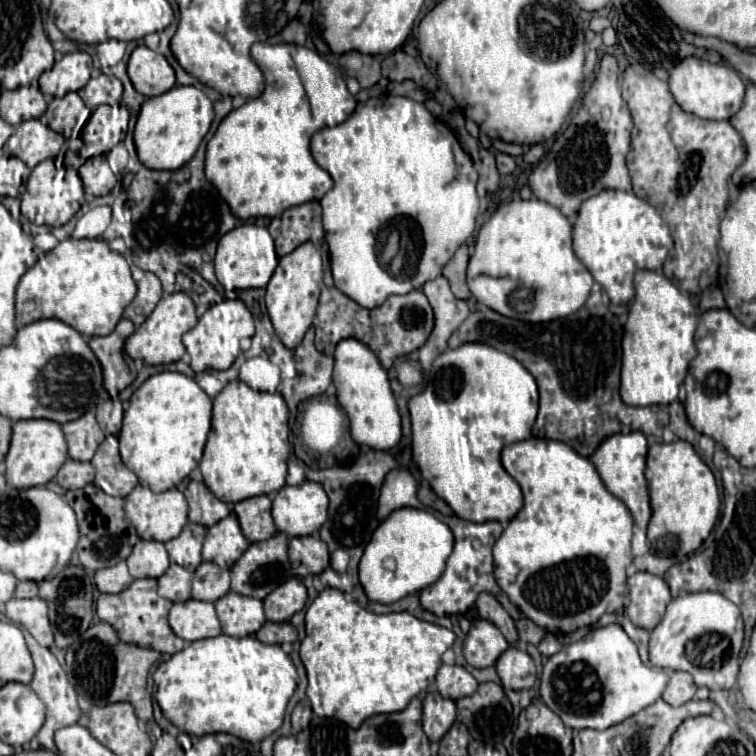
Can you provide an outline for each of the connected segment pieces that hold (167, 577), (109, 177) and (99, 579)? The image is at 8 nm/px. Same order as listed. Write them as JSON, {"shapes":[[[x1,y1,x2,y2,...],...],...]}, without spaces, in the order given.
{"shapes":[[[171,564,169,570,159,578,159,594,171,602,185,602,191,598,191,578,193,574,177,564]],[[95,156,89,158,81,168,79,168,79,176,83,180,83,188,85,194,89,198,97,198,97,196,105,196,113,190,113,186,117,184,115,174,111,172,107,158,105,156]],[[119,562,117,566,105,568,105,570,97,570,95,574,95,584,99,588,99,592,123,592,125,588,129,588,133,582,133,576,127,570,125,562]]]}

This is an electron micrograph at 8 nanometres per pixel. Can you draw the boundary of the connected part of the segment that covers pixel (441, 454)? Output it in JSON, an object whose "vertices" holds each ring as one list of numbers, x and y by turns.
{"vertices":[[463,344,457,350,445,350,433,362,429,380,433,386,413,396,408,403,413,424,413,460,417,462,421,476,459,518,469,522,497,520,507,524,523,506,523,494,519,484,501,466,501,450,507,442,519,442,531,436,539,403,535,378,523,368,521,362,505,352,499,352,487,344]]}

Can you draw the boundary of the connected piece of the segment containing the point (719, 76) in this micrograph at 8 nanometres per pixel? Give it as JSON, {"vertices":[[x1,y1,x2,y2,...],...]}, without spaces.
{"vertices":[[685,58,681,64,677,64,671,70,669,88,685,112,707,120,729,120,733,114,737,114,737,110,741,110,745,98,745,82,737,70,727,64,711,64,699,58]]}

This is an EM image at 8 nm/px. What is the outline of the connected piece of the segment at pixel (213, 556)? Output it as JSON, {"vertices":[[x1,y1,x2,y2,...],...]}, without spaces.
{"vertices":[[231,512,227,518,207,530,203,544,203,560,215,562,221,568,231,568,247,546,249,542,239,528,237,516]]}

